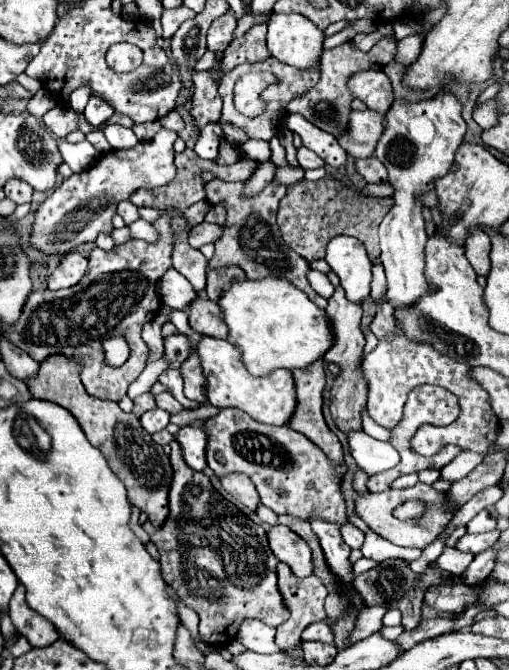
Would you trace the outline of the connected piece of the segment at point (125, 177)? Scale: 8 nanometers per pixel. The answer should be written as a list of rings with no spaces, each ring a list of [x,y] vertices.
[[[160,129],[154,139],[140,141],[131,149],[102,153],[98,163],[78,175],[64,179],[54,193],[38,207],[32,245],[44,253],[66,253],[84,241],[94,241],[100,231],[112,231],[112,215],[116,205],[122,199],[128,199],[136,189],[154,189],[170,183],[176,175],[174,167],[174,141],[178,139],[176,131]]]

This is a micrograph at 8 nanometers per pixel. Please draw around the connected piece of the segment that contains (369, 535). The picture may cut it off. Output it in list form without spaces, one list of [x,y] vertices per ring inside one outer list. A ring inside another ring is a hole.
[[[356,513],[349,516],[348,521],[365,532],[364,545],[360,547],[360,551],[362,551],[362,555],[364,555],[366,559],[384,561],[384,559],[390,558],[408,560],[410,557],[414,557],[412,551],[410,551],[412,548],[400,547],[394,545],[394,543],[388,543],[386,539],[380,539],[380,535],[372,533],[372,530]]]

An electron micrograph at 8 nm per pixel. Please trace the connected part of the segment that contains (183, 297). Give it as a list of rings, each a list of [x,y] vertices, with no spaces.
[[[172,267],[166,271],[166,275],[160,277],[158,293],[160,293],[162,301],[174,309],[186,309],[190,305],[190,301],[194,301],[198,295],[194,291],[194,287]]]

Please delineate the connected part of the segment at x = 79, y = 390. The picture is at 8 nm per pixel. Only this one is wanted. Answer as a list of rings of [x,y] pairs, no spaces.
[[[66,355],[48,357],[44,363],[40,363],[40,371],[36,373],[36,377],[28,379],[26,385],[32,397],[54,401],[66,407],[76,417],[88,441],[104,453],[110,469],[126,485],[130,503],[140,507],[140,511],[146,513],[152,523],[162,525],[168,517],[168,489],[172,481],[172,467],[168,455],[162,451],[160,445],[152,441],[150,433],[140,427],[140,421],[134,413],[124,413],[116,401],[88,395],[80,379],[80,367],[80,359],[68,359]]]

